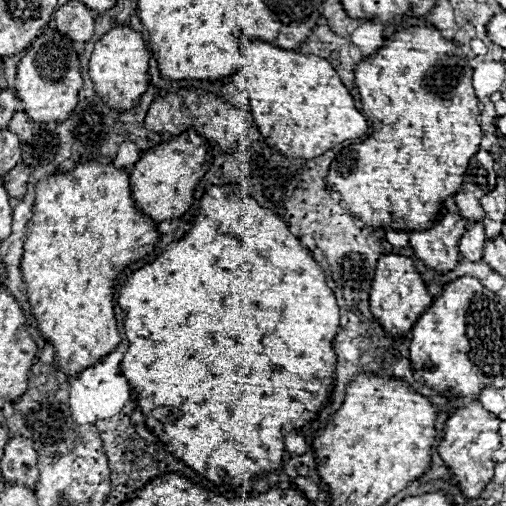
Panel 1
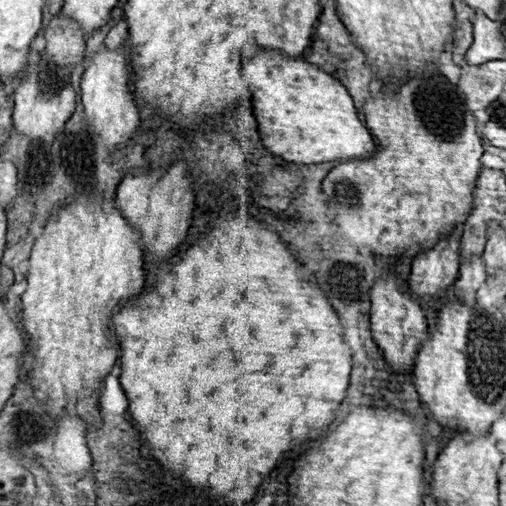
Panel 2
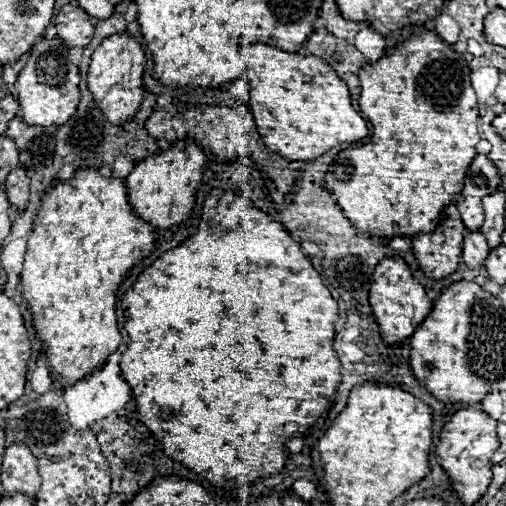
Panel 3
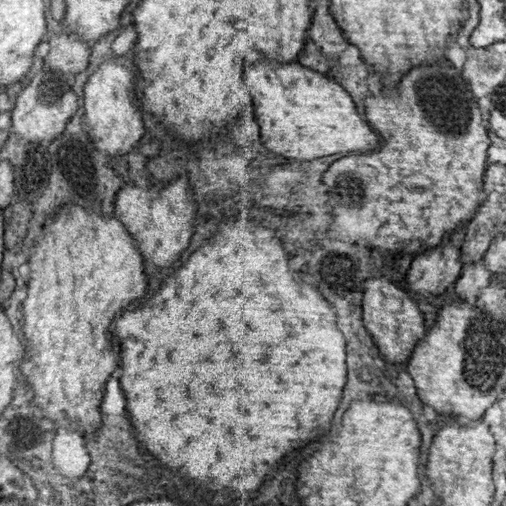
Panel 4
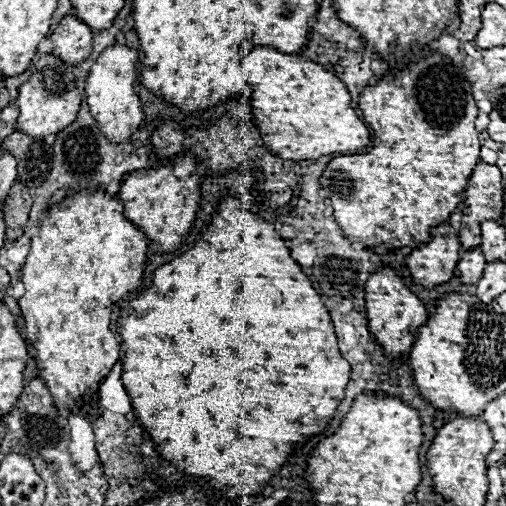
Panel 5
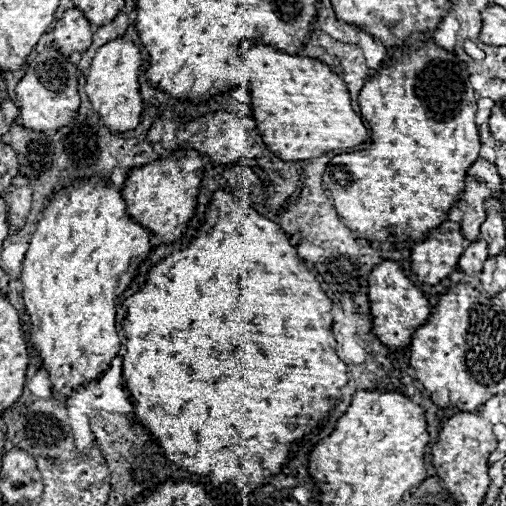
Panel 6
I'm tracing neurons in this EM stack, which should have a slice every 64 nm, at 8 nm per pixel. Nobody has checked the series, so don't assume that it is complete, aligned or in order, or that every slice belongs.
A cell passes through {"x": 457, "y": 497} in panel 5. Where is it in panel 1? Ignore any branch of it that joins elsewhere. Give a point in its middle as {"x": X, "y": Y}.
{"x": 472, "y": 435}

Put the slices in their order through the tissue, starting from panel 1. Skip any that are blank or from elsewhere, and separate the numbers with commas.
1, 3, 6, 5, 2, 4

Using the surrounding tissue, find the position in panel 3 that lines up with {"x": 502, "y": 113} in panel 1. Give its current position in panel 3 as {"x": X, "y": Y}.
{"x": 502, "y": 113}

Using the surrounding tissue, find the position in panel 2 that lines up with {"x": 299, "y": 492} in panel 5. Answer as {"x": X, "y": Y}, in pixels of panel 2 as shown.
{"x": 286, "y": 495}

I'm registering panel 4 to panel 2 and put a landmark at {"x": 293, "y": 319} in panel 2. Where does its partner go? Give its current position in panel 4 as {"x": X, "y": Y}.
{"x": 284, "y": 309}

